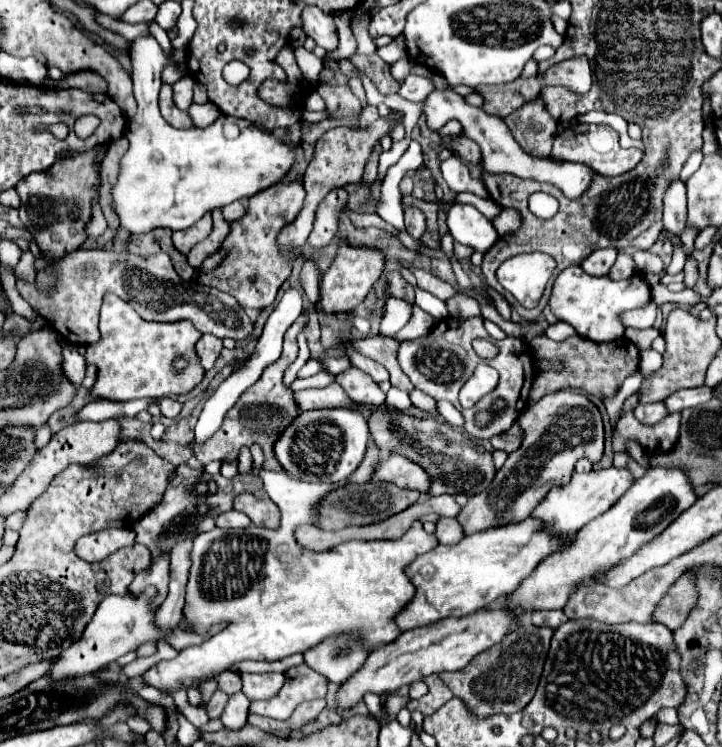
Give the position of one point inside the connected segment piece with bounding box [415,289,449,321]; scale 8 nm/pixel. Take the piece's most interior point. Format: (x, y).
(435, 307)

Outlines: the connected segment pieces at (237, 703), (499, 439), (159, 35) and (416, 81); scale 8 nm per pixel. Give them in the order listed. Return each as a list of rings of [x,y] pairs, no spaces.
[[[239,691],[239,693],[233,693],[225,705],[225,711],[221,715],[221,721],[227,729],[241,729],[247,719],[243,719],[243,703],[247,703],[249,699]]]
[[[515,423],[515,427],[511,427],[511,431],[493,437],[491,445],[493,445],[493,449],[501,449],[505,453],[511,453],[511,451],[515,451],[519,447],[521,441],[523,441],[523,431]]]
[[[149,21],[147,27],[149,27],[149,33],[157,39],[157,43],[159,43],[163,49],[169,51],[169,49],[171,49],[171,41],[169,41],[169,37],[167,37],[167,31],[161,29],[161,27],[157,25],[157,21]]]
[[[409,75],[409,77],[401,83],[401,87],[399,87],[397,93],[399,93],[403,99],[411,101],[411,103],[419,103],[419,101],[423,101],[433,89],[435,89],[435,87],[433,87],[431,79],[427,79],[427,77],[417,77],[417,75]]]

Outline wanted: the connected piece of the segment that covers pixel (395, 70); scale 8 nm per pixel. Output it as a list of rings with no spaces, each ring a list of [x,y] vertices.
[[[403,57],[403,59],[399,59],[397,63],[391,65],[391,75],[393,75],[397,81],[401,81],[401,79],[405,79],[405,77],[409,75],[411,67],[413,67],[413,63],[411,63],[407,57]]]

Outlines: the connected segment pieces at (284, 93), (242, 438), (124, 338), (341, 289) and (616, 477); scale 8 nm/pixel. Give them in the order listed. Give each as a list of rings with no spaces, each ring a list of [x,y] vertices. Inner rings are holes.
[[[283,47],[277,63],[285,69],[287,81],[263,81],[259,87],[259,97],[273,107],[303,107],[305,97],[311,91],[311,83],[307,83],[299,71],[293,47]]]
[[[300,315],[295,323],[287,329],[285,333],[285,343],[283,343],[283,353],[277,359],[275,365],[267,367],[261,375],[261,379],[247,389],[239,401],[235,403],[235,407],[227,413],[227,419],[223,421],[223,427],[213,435],[211,443],[205,443],[205,447],[199,447],[199,451],[195,451],[195,457],[199,459],[199,463],[205,467],[211,461],[227,461],[227,459],[235,459],[239,455],[239,447],[243,445],[253,445],[259,443],[265,451],[265,467],[279,471],[279,463],[275,463],[275,455],[271,455],[271,443],[275,441],[275,435],[279,435],[279,431],[283,431],[283,427],[287,427],[287,423],[291,423],[291,419],[295,419],[295,415],[299,415],[299,409],[295,407],[295,401],[291,399],[293,391],[287,389],[283,385],[283,373],[285,369],[297,359],[297,335],[303,331],[303,328],[308,323],[305,315]]]
[[[105,295],[99,321],[101,339],[87,347],[87,363],[99,367],[99,379],[91,389],[93,397],[109,401],[129,401],[141,397],[169,397],[189,393],[201,379],[203,369],[195,355],[195,343],[202,337],[189,320],[175,323],[151,323],[139,319],[129,303],[123,303],[117,295]],[[177,357],[189,359],[189,367],[183,373],[175,373],[173,361]]]
[[[347,243],[339,245],[339,253],[331,267],[323,275],[321,283],[321,305],[327,313],[351,313],[359,303],[365,301],[379,275],[383,273],[383,253],[377,249],[357,249]]]
[[[609,467],[601,471],[591,471],[591,473],[573,473],[573,479],[563,485],[555,487],[549,491],[547,499],[539,503],[539,509],[533,511],[535,517],[545,521],[547,531],[555,535],[565,535],[565,533],[577,533],[581,527],[585,527],[589,521],[593,521],[597,515],[605,513],[609,507],[617,503],[617,499],[633,485],[633,475],[629,469],[619,469],[619,467]]]

